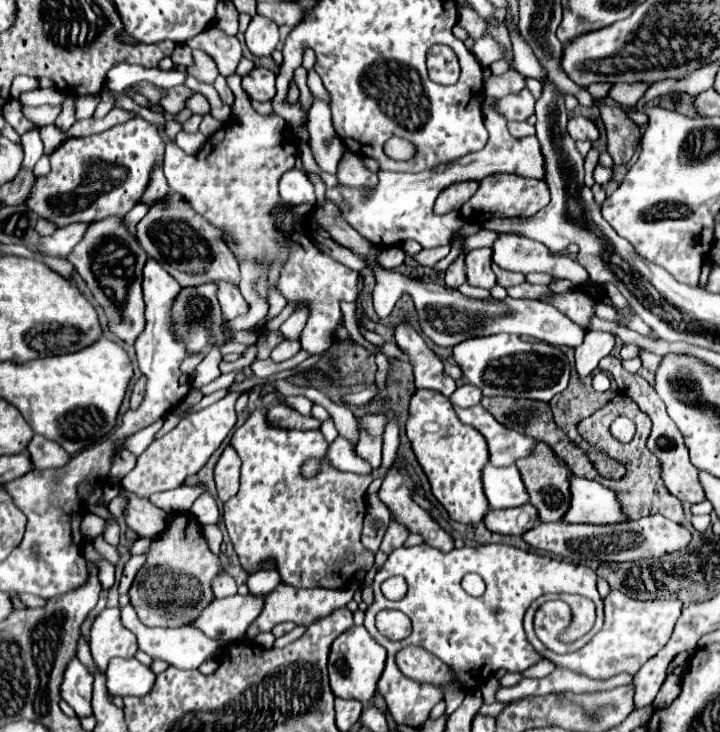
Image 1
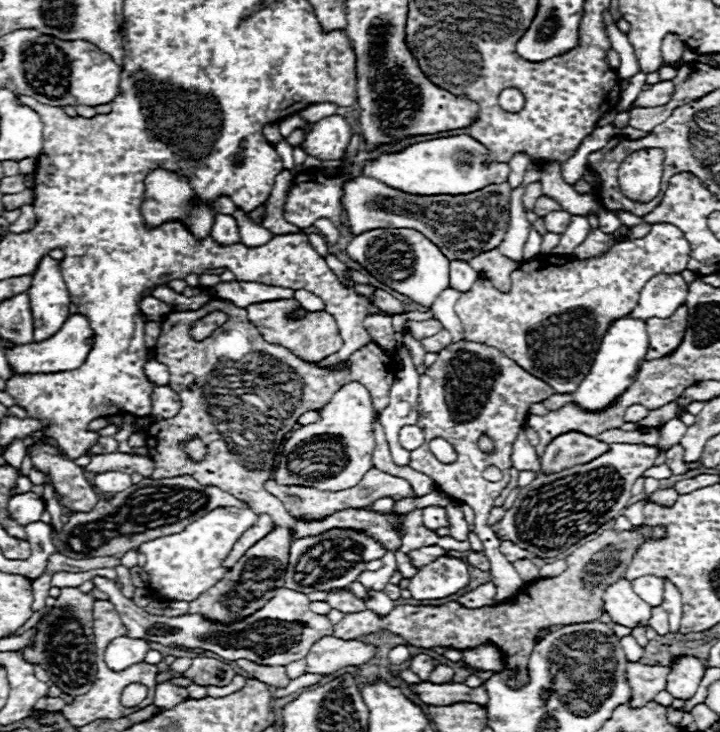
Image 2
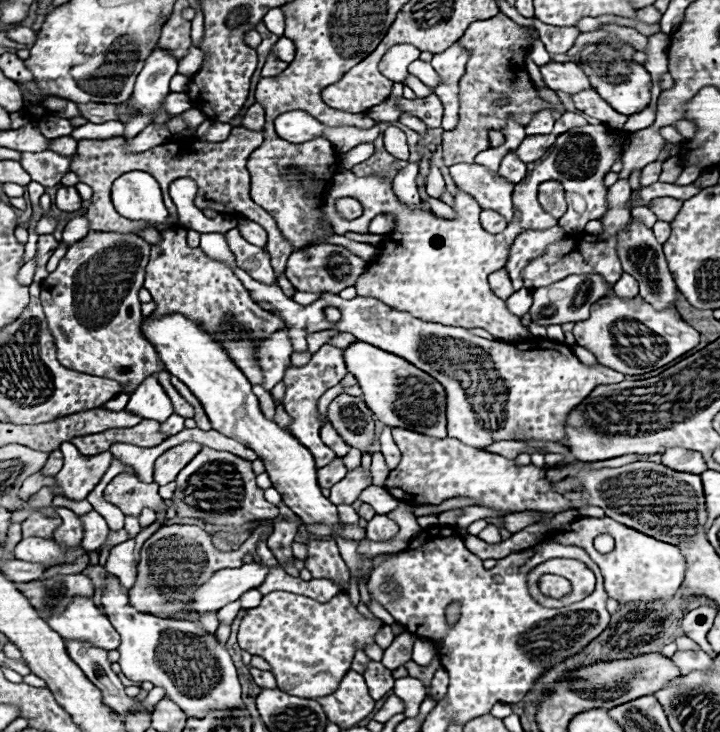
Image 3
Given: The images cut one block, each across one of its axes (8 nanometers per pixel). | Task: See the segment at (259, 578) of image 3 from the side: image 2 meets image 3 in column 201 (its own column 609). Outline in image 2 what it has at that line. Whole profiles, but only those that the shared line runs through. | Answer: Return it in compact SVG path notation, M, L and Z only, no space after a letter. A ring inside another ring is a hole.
M618 580L616 584L608 586L604 592L604 606L614 624L636 628L638 624L648 626L652 608L634 594L630 580Z

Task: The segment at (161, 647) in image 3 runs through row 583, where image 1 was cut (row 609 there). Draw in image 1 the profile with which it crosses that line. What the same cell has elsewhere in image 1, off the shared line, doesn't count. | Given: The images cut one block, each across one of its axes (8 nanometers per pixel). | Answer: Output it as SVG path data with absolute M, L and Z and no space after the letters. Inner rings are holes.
M106 608L94 620L90 630L90 650L94 662L98 668L102 668L102 672L106 670L110 658L132 658L136 654L136 636L122 626L120 608Z

